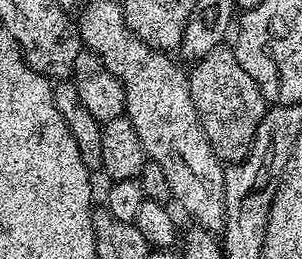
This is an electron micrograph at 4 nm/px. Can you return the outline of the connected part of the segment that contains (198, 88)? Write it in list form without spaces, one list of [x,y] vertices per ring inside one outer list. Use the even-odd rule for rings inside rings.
[[[220,47],[209,51],[205,59],[194,62],[190,70],[191,98],[197,111],[199,125],[203,129],[205,139],[213,147],[213,151],[224,163],[243,161],[251,150],[253,135],[257,135],[257,123],[267,114],[269,103],[261,95],[257,83],[237,63],[234,48]]]

